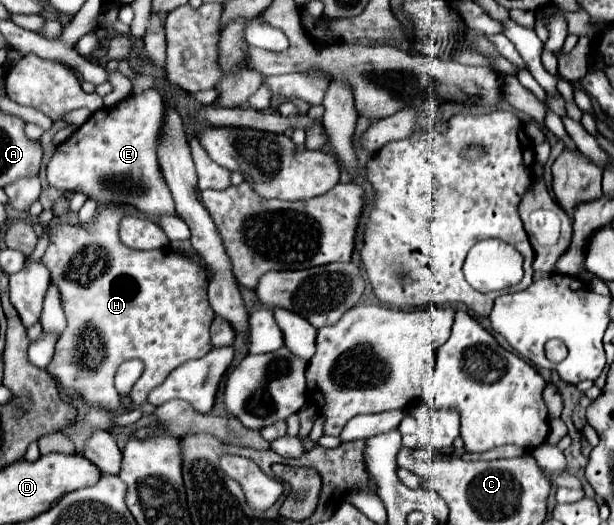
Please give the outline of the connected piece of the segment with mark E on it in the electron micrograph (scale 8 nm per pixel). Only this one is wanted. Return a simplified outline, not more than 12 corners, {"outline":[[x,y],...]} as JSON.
{"outline":[[161,93],[93,113],[47,183],[97,205],[175,215],[157,159]]}

